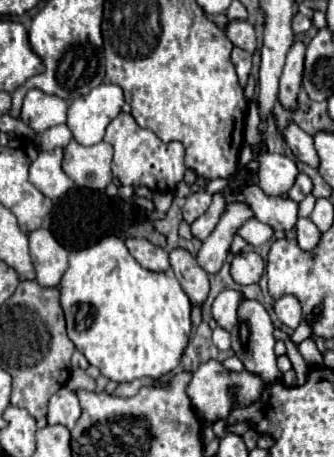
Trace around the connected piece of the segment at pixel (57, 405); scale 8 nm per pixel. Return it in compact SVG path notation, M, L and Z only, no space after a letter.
M60 388L56 394L50 396L48 402L48 424L62 424L72 428L80 418L80 404L78 396L68 388Z

